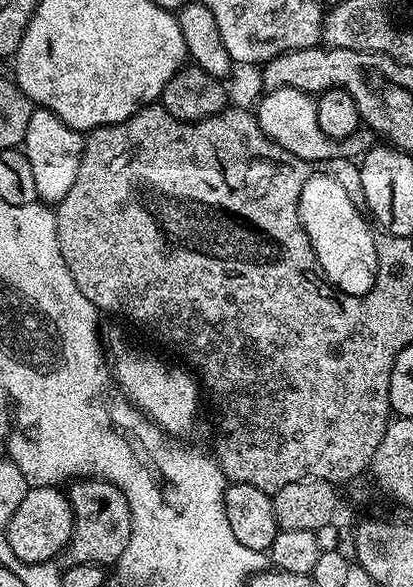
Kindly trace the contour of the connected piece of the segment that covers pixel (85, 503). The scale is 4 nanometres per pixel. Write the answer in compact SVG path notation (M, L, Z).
M101 478L74 480L69 483L68 497L74 513L74 527L68 544L62 550L60 562L63 567L76 564L96 564L103 568L113 567L124 556L132 532L132 520L128 500L110 482Z

